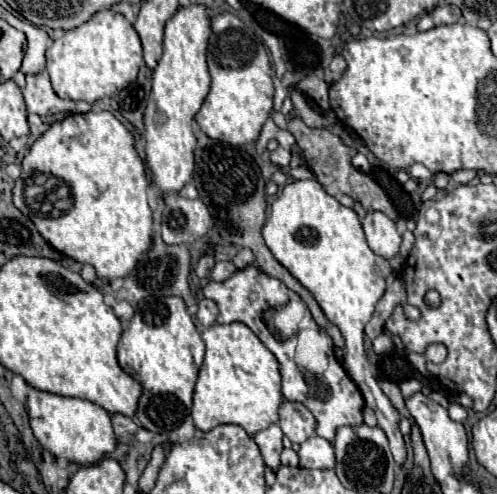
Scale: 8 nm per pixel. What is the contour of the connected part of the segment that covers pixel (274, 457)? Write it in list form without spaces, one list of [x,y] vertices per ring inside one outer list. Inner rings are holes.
[[[270,425],[262,431],[258,431],[254,435],[254,441],[260,447],[264,463],[272,471],[276,471],[276,467],[280,465],[280,451],[282,451],[282,429],[278,425]]]

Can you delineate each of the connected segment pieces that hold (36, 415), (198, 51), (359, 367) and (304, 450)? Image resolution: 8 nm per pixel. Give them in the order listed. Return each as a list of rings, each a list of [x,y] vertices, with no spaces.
[[[30,387],[26,409],[34,437],[46,451],[50,451],[56,457],[64,457],[80,465],[92,465],[116,447],[116,435],[112,431],[108,411],[104,411],[92,401],[62,397]]]
[[[204,3],[180,7],[164,29],[164,55],[152,71],[152,93],[144,113],[146,161],[154,173],[154,183],[164,193],[176,193],[194,173],[192,119],[200,111],[210,91],[210,73],[206,65],[206,49],[212,33],[212,15]]]
[[[316,179],[292,181],[292,183],[288,183],[278,193],[278,199],[272,205],[272,213],[270,213],[268,221],[264,223],[262,235],[264,235],[264,241],[266,241],[268,249],[272,251],[272,255],[314,295],[314,299],[322,307],[324,315],[340,329],[340,333],[342,333],[342,337],[346,341],[344,369],[348,371],[350,379],[358,385],[360,393],[364,395],[366,405],[370,409],[374,409],[374,413],[378,417],[378,427],[384,429],[384,433],[386,433],[386,437],[390,441],[390,449],[392,449],[392,455],[394,455],[396,463],[402,463],[404,461],[404,455],[406,455],[406,447],[404,447],[402,433],[398,431],[398,419],[400,419],[400,415],[392,407],[392,403],[388,401],[388,397],[382,393],[380,383],[378,383],[378,375],[376,375],[376,367],[364,355],[364,325],[370,321],[376,301],[384,295],[386,278],[388,275],[392,275],[390,263],[386,259],[374,255],[372,249],[368,247],[356,211],[340,205],[338,199],[332,197],[332,195],[328,195],[324,191],[324,187],[320,187],[320,183]]]
[[[318,435],[306,439],[300,445],[298,457],[300,457],[300,465],[306,467],[306,469],[328,469],[328,467],[334,467],[334,449],[332,449],[332,445],[326,439],[322,439]]]

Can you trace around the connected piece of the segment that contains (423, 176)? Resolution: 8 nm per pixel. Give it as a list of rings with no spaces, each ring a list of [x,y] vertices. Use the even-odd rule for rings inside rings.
[[[420,163],[412,165],[412,167],[408,169],[408,173],[410,173],[410,177],[416,179],[416,181],[426,181],[426,179],[432,179],[432,177],[434,177],[434,175],[432,175],[424,165],[420,165]]]

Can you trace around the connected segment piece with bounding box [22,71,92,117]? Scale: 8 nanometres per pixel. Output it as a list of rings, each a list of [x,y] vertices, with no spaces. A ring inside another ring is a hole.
[[[46,71],[38,73],[38,75],[28,75],[26,77],[26,87],[22,89],[22,95],[24,95],[24,103],[26,103],[28,113],[36,113],[40,117],[48,117],[48,115],[62,113],[62,111],[86,113],[86,111],[92,109],[84,101],[60,99],[52,89],[50,77],[48,77]]]

